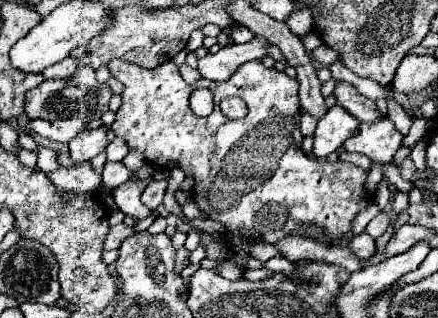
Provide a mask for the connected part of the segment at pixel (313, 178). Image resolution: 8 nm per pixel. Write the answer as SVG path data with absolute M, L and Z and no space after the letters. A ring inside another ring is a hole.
M111 61L107 67L111 69L113 77L125 85L121 93L123 105L117 111L115 123L111 125L115 135L123 137L129 149L143 153L151 165L161 169L181 167L187 177L193 177L193 197L201 213L207 213L209 219L221 221L227 231L237 231L251 241L275 243L287 235L303 235L305 225L313 223L327 231L321 243L331 243L347 235L351 231L353 217L363 207L373 203L373 193L365 187L367 173L363 169L343 161L317 163L303 153L303 135L299 131L301 107L297 97L299 81L287 77L285 71L277 71L275 67L267 69L261 61L249 61L235 71L231 81L215 85L207 79L199 79L197 83L189 85L183 81L173 61L165 61L151 71L139 69L137 65L127 65L123 61ZM199 87L207 87L213 93L215 109L207 117L197 117L189 107L189 97ZM225 97L241 97L249 107L247 117L239 121L227 119L219 109L219 101Z

